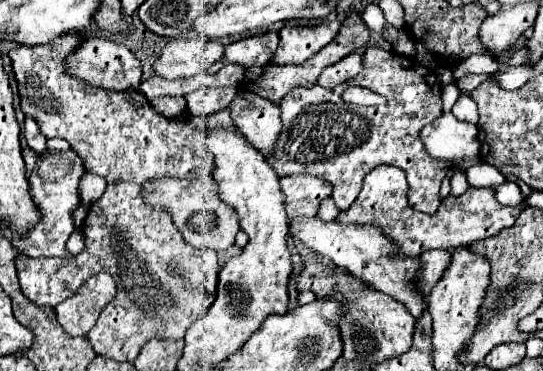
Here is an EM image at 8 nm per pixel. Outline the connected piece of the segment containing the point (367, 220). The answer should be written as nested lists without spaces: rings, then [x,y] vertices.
[[[377,166],[365,176],[363,188],[357,200],[351,204],[351,208],[339,212],[339,216],[333,222],[379,226],[381,232],[395,242],[399,256],[419,256],[425,250],[433,250],[433,248],[455,250],[459,246],[469,246],[471,242],[489,238],[499,230],[513,226],[519,212],[527,206],[527,204],[519,208],[501,206],[495,200],[495,192],[491,188],[469,188],[461,196],[449,194],[447,198],[443,198],[435,214],[423,214],[409,206],[407,192],[409,192],[409,184],[401,168]]]

